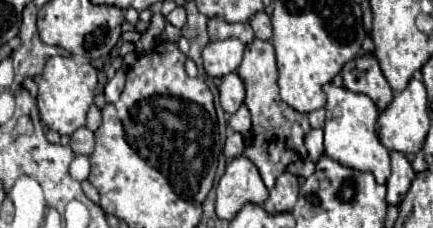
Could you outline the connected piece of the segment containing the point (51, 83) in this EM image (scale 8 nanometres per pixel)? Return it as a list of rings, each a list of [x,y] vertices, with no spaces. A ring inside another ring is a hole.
[[[72,57],[48,59],[44,73],[38,77],[38,111],[48,129],[60,135],[72,135],[78,127],[86,125],[86,113],[94,101],[96,69],[92,65],[78,65]]]

